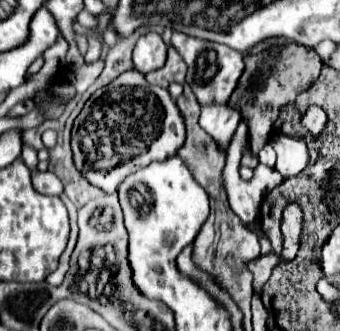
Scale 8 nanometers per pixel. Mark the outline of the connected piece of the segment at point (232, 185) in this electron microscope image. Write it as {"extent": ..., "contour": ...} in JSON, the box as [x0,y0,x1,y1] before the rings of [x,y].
{"extent":[223,121,283,225],"contour":[[[241,121],[241,125],[237,127],[235,131],[235,137],[229,145],[229,151],[227,151],[227,163],[223,167],[223,185],[225,185],[225,191],[227,191],[227,199],[229,199],[229,205],[231,209],[241,217],[241,221],[247,225],[251,223],[255,217],[257,217],[257,211],[259,211],[259,203],[263,201],[265,193],[275,189],[277,185],[283,183],[283,175],[275,169],[275,167],[267,167],[263,163],[259,163],[255,169],[253,169],[253,177],[249,181],[241,179],[239,175],[239,165],[241,165],[241,157],[243,157],[243,151],[245,151],[245,141],[247,141],[247,125],[245,121]]]}

